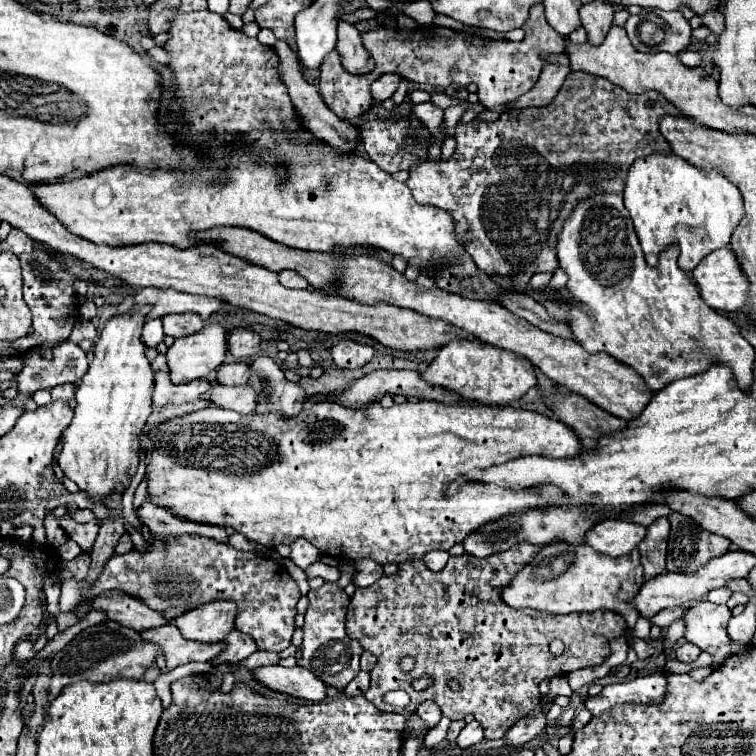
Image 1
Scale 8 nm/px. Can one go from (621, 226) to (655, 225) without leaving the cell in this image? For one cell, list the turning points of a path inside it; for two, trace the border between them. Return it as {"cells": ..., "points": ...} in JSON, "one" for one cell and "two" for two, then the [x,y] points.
{"cells":"two","points":[[622,194],[625,207],[627,208],[627,211],[629,211],[629,215],[631,216],[645,259],[647,260],[647,263],[649,265],[652,265]]}

